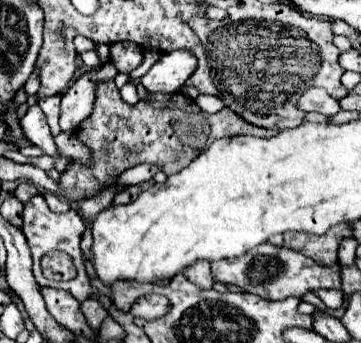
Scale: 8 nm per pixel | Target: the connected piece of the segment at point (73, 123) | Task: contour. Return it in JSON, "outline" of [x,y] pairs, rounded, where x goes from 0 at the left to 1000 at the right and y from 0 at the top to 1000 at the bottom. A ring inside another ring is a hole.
{"outline":[[[296,181],[269,201],[235,207],[191,259],[180,259],[169,289],[169,376],[202,382],[230,347],[258,324],[263,259],[274,242],[316,230],[327,207],[310,184]]]}

